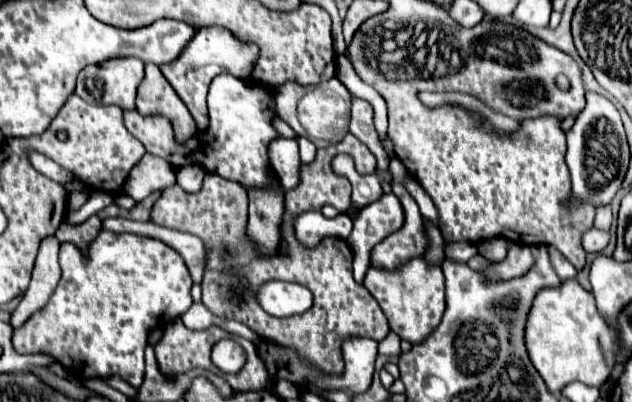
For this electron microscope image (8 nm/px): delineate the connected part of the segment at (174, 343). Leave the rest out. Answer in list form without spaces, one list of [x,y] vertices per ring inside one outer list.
[[[175,319],[171,321],[167,327],[165,327],[165,335],[163,339],[155,345],[155,357],[157,357],[157,363],[159,363],[159,369],[165,377],[177,377],[177,375],[183,375],[195,367],[203,367],[203,369],[209,369],[213,371],[215,375],[221,375],[215,365],[211,365],[211,347],[215,345],[215,341],[219,339],[225,339],[225,337],[231,337],[227,331],[219,329],[219,327],[211,327],[211,329],[205,329],[205,331],[191,331],[187,329],[181,319]]]

